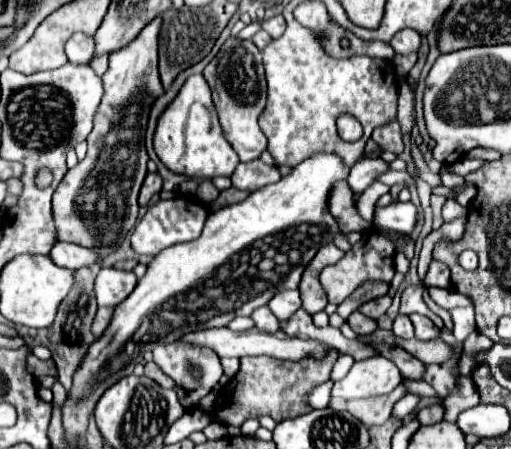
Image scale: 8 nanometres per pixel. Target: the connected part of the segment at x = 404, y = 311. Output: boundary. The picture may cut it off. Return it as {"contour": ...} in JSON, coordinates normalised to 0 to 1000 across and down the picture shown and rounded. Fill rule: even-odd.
{"contour":[[[796,639],[796,644],[789,648],[781,697],[785,697],[785,702],[804,702],[804,697],[840,702],[840,706],[851,715],[851,724],[855,724],[859,733],[867,733],[867,715],[863,715],[851,697],[843,697],[840,684],[832,679],[832,670],[828,670],[828,661],[824,661],[824,639]]]}

